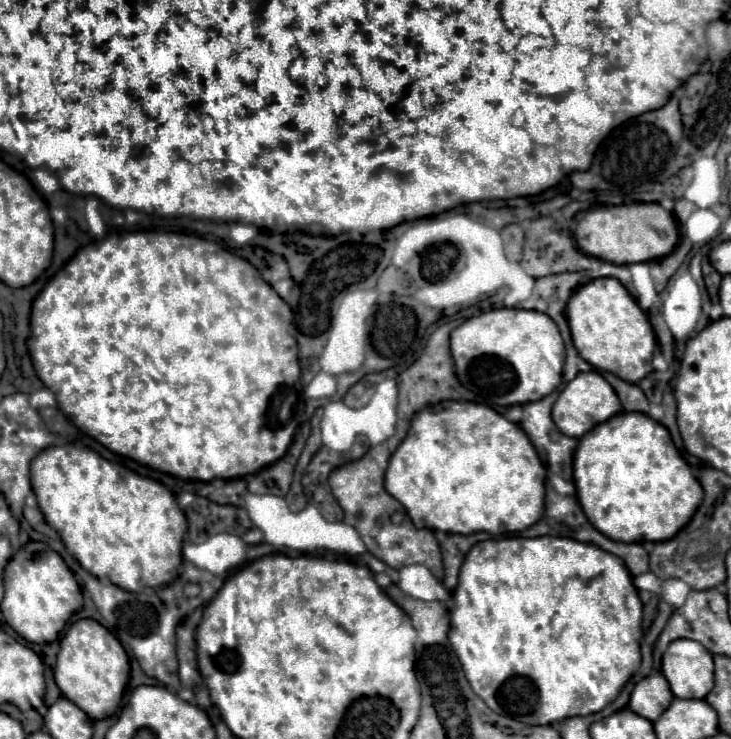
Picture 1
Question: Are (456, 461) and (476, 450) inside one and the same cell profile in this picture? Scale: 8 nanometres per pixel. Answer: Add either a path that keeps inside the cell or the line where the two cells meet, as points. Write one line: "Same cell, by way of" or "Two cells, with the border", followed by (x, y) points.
Same cell, by way of (467, 460)

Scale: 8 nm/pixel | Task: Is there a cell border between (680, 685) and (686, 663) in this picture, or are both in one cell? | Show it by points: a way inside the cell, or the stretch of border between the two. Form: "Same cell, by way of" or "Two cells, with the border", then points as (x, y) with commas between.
Same cell, by way of (681, 674)

